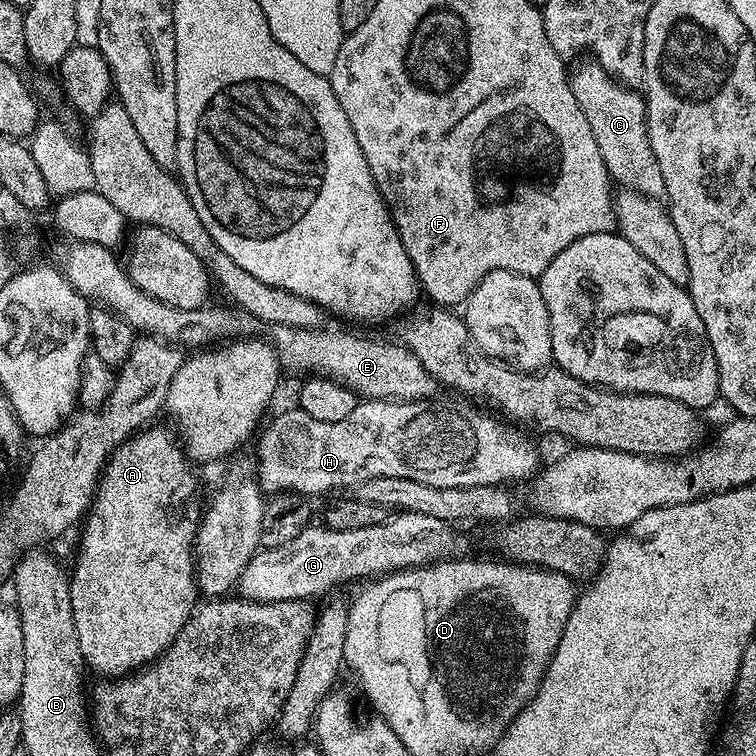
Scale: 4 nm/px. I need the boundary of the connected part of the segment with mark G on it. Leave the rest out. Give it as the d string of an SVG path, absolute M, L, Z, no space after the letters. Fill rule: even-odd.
M396 512L374 526L364 526L354 530L336 530L325 526L309 526L298 534L298 538L286 542L286 546L264 548L250 558L246 570L242 570L238 592L245 600L255 600L258 604L273 604L279 600L304 600L317 598L346 580L356 580L359 576L372 578L379 574L391 574L399 570L411 570L421 566L432 566L437 562L448 562L451 556L460 556L468 544L461 540L457 529L445 520L430 518L430 514Z

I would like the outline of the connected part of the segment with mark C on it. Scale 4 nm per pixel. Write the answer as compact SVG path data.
M587 63L571 69L570 79L574 98L578 98L578 106L582 106L586 122L590 122L594 142L598 142L598 151L602 154L602 162L606 162L609 177L621 189L637 192L646 199L663 201L666 182L662 178L661 168L658 167L658 158L654 158L654 150L650 150L643 95L611 76L601 64Z

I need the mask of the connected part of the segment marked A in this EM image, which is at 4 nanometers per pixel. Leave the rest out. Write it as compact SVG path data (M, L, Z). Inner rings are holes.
M148 426L131 435L123 444L112 451L108 461L104 464L104 470L100 474L100 482L96 485L96 494L92 498L90 511L83 521L84 533L80 536L80 553L76 556L76 569L70 572L70 606L74 614L74 626L78 634L78 646L84 655L85 665L92 668L104 678L119 678L127 676L159 658L167 648L172 645L174 638L186 626L186 622L198 607L198 589L196 586L196 562L194 559L194 545L196 542L197 521L188 517L188 503L196 492L196 472L193 461L188 459L188 453L184 451L181 441L171 431L164 428Z

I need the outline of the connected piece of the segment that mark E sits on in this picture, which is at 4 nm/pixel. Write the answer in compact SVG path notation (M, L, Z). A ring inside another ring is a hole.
M288 326L273 327L271 329L272 336L270 335L271 343L274 345L276 350L276 356L280 359L281 369L287 370L288 368L292 372L308 372L304 374L311 374L316 378L327 378L329 380L336 381L337 384L343 386L345 389L348 388L352 392L357 392L357 397L367 398L369 400L427 400L435 397L438 391L438 385L432 375L430 375L425 368L422 366L422 362L418 362L418 358L413 352L408 351L407 348L399 346L397 343L393 344L382 344L378 340L366 340L362 336L354 336L346 332L324 332L323 327L319 328L292 328Z

